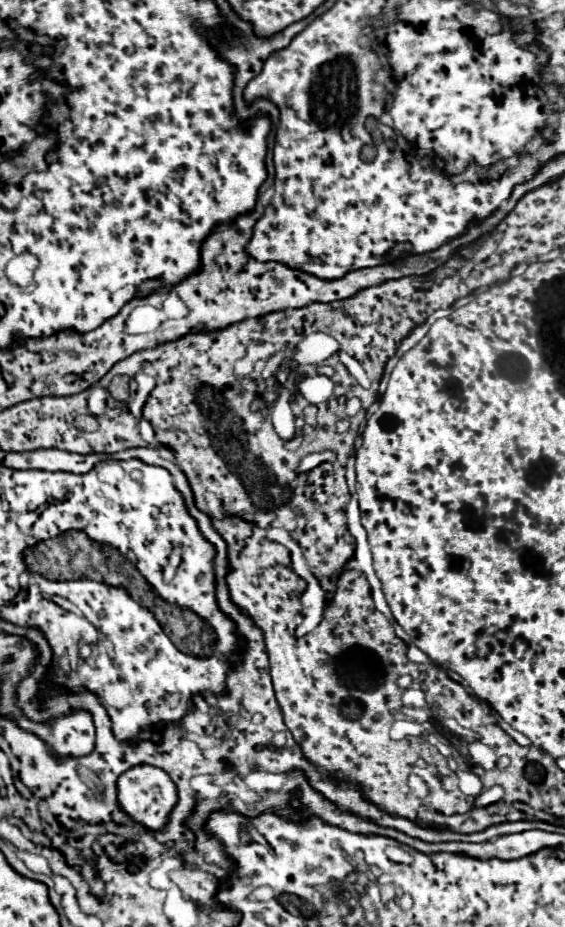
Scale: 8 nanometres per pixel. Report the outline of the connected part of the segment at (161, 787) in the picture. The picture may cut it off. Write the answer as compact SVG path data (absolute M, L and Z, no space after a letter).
M139 764L123 772L117 780L117 798L121 808L139 824L149 830L161 830L167 824L167 816L177 802L177 788L171 778L157 766Z

